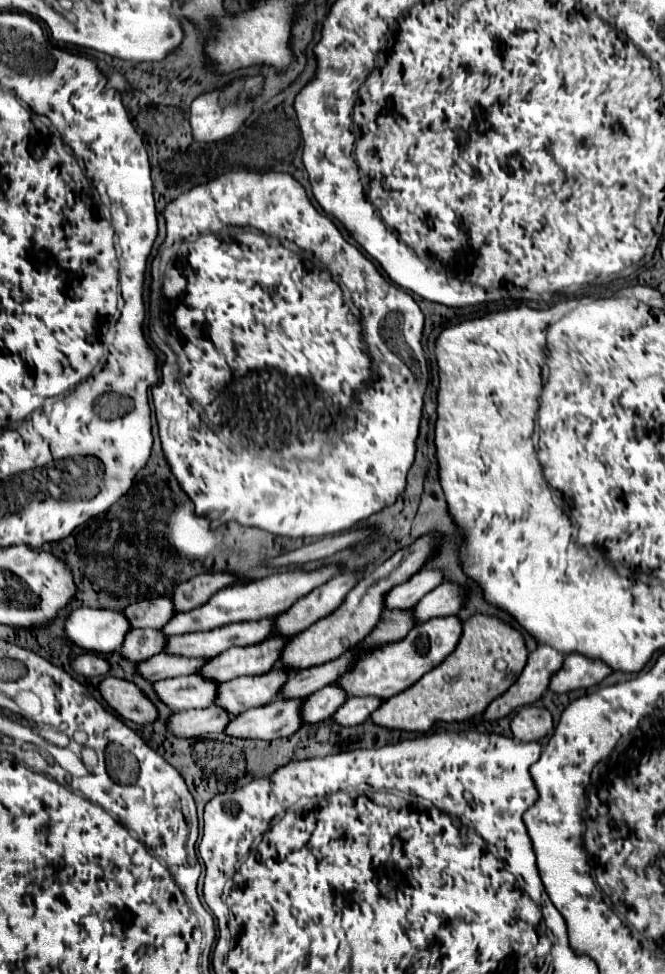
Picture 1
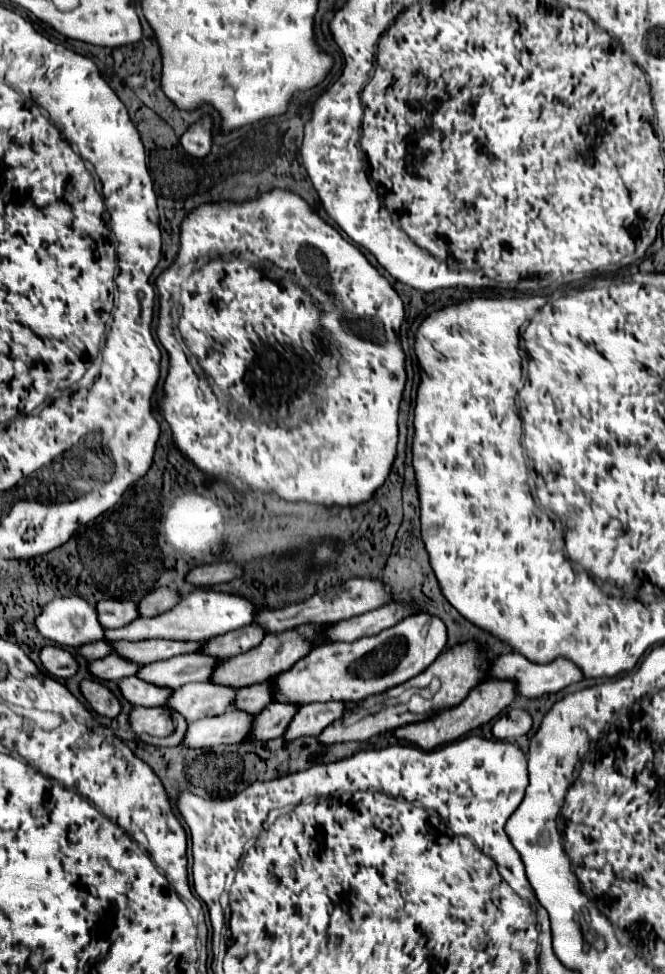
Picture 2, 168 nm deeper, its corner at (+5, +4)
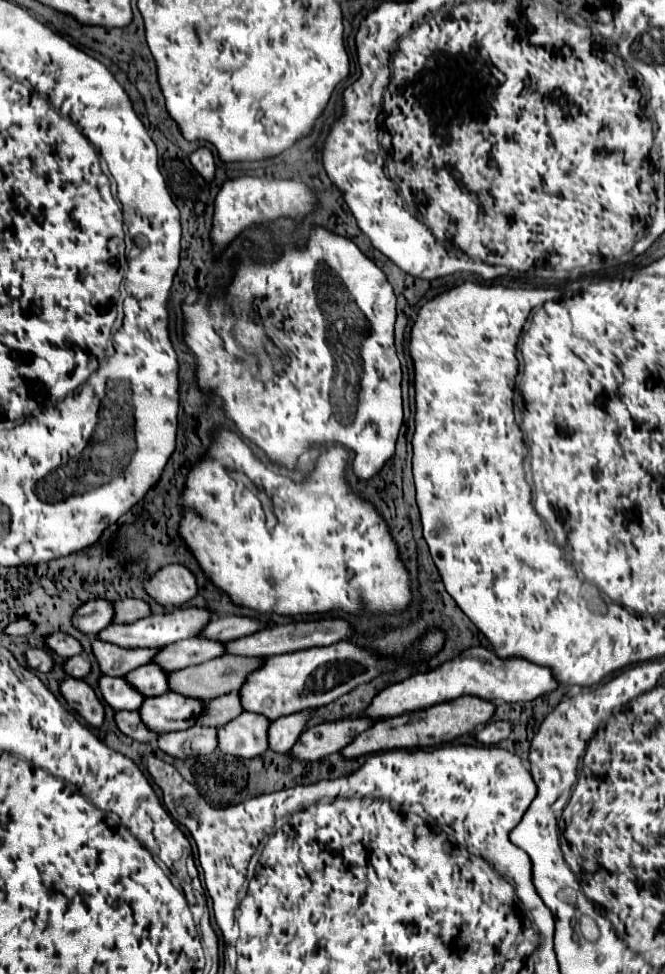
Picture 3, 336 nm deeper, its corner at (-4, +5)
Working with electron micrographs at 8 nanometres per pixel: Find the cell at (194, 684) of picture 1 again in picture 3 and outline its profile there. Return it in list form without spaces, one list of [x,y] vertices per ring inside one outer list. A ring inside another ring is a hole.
[[[103,675],[99,677],[99,689],[101,689],[101,699],[115,711],[121,709],[135,711],[145,701],[145,697],[139,697],[139,693],[135,693],[135,689],[131,689],[131,685],[127,685],[127,681],[123,679]]]

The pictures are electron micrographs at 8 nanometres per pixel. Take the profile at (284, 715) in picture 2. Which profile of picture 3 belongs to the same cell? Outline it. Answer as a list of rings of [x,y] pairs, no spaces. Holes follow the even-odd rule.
[[[241,713],[227,725],[217,729],[217,751],[241,759],[253,759],[267,751],[267,725],[265,717],[257,713]]]

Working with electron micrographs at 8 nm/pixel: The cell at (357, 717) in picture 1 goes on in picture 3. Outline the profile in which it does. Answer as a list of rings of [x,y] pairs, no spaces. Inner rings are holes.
[[[311,709],[307,713],[295,713],[291,717],[279,717],[271,721],[269,731],[267,731],[269,749],[275,753],[287,753],[291,745],[295,745],[299,733],[303,733],[309,721],[309,715],[311,715]]]

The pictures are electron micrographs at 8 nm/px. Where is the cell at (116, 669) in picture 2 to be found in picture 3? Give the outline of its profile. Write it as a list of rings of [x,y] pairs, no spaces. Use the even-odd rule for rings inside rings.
[[[75,655],[75,657],[69,657],[63,661],[63,671],[65,675],[69,677],[75,677],[75,679],[83,679],[91,669],[91,663],[87,659],[83,659],[81,655]]]

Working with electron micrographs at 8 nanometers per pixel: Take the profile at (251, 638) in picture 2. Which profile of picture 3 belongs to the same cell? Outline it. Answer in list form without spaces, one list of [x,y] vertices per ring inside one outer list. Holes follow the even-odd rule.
[[[191,637],[191,639],[183,639],[183,641],[161,647],[157,651],[157,655],[151,659],[151,663],[159,665],[165,673],[171,673],[171,669],[199,665],[199,663],[209,661],[211,657],[219,657],[219,655],[223,655],[223,643]]]

